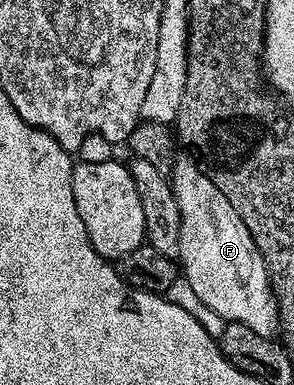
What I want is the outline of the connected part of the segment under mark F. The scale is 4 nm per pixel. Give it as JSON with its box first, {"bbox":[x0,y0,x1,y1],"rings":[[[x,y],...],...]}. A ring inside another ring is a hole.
{"bbox":[169,155,278,337],"rings":[[[179,155],[169,173],[176,206],[180,206],[180,265],[181,279],[192,286],[200,302],[208,310],[216,310],[220,318],[232,324],[248,326],[256,334],[277,337],[278,298],[270,285],[270,271],[264,258],[244,226],[244,218],[236,214],[236,206],[208,178],[193,155]]]}

